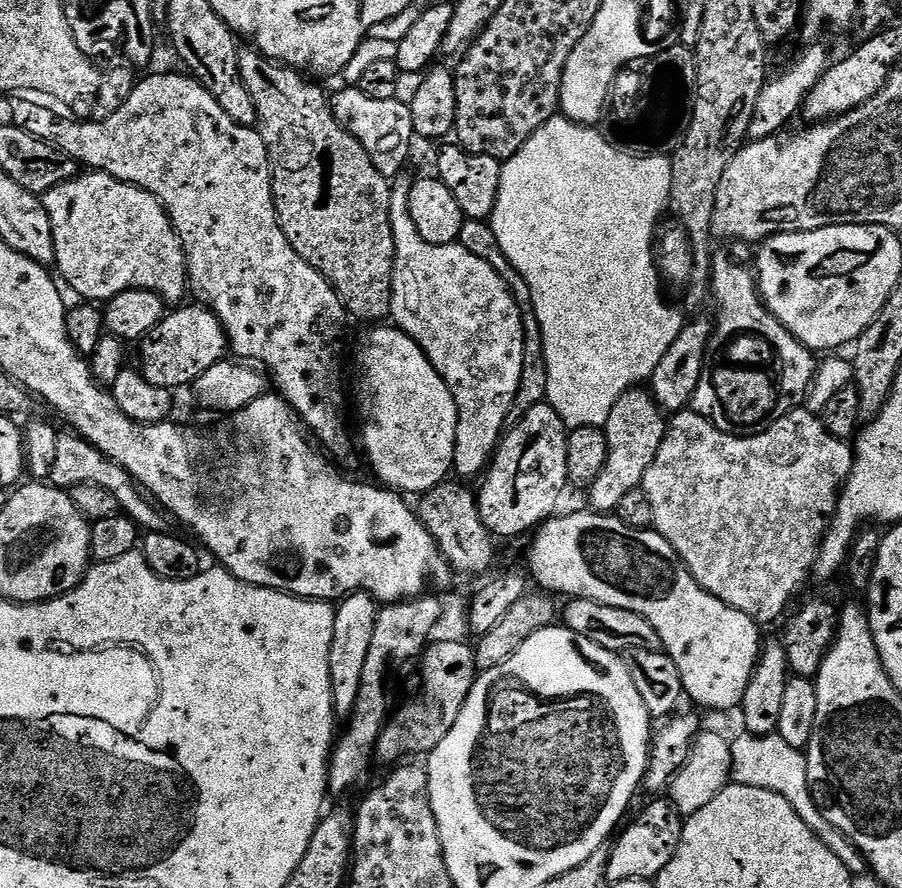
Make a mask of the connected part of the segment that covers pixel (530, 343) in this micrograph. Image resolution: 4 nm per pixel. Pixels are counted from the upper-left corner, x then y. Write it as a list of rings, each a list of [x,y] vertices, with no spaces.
[[[465,219],[460,239],[458,241],[470,254],[478,254],[482,262],[486,262],[501,278],[506,281],[512,290],[512,297],[518,302],[520,313],[524,319],[524,349],[522,350],[522,382],[520,389],[514,394],[512,411],[517,417],[524,416],[535,404],[545,403],[548,391],[546,390],[546,354],[544,353],[544,343],[542,342],[542,326],[538,326],[538,314],[534,314],[534,298],[530,294],[530,286],[518,274],[518,270],[502,254],[502,246],[498,246],[498,238],[494,238],[494,230],[488,220]]]

